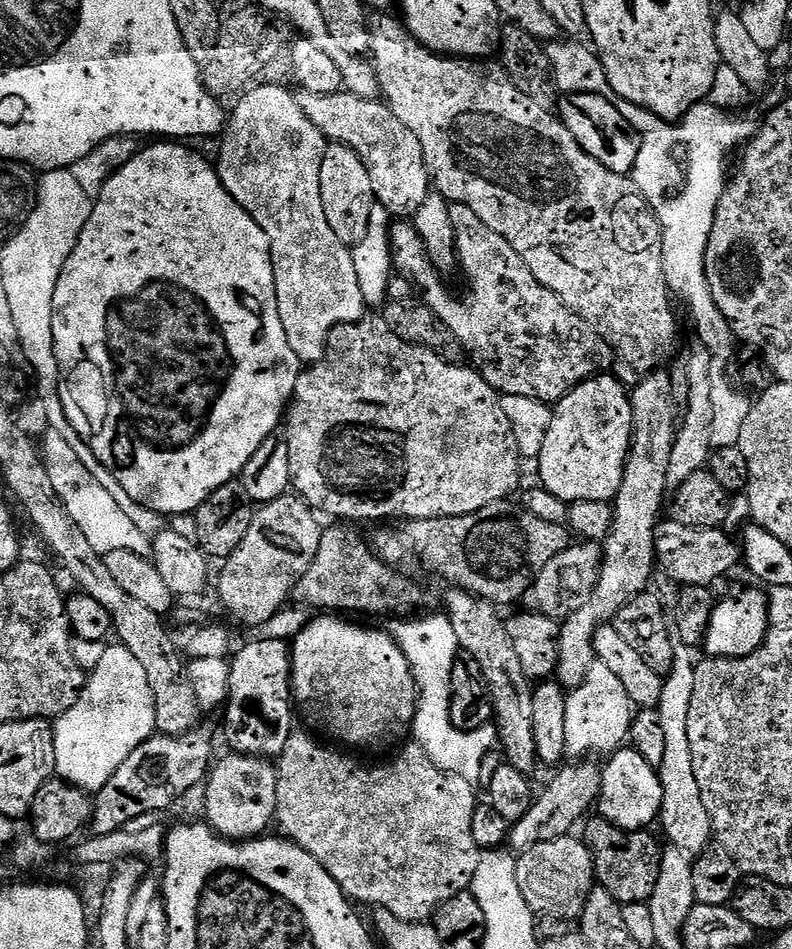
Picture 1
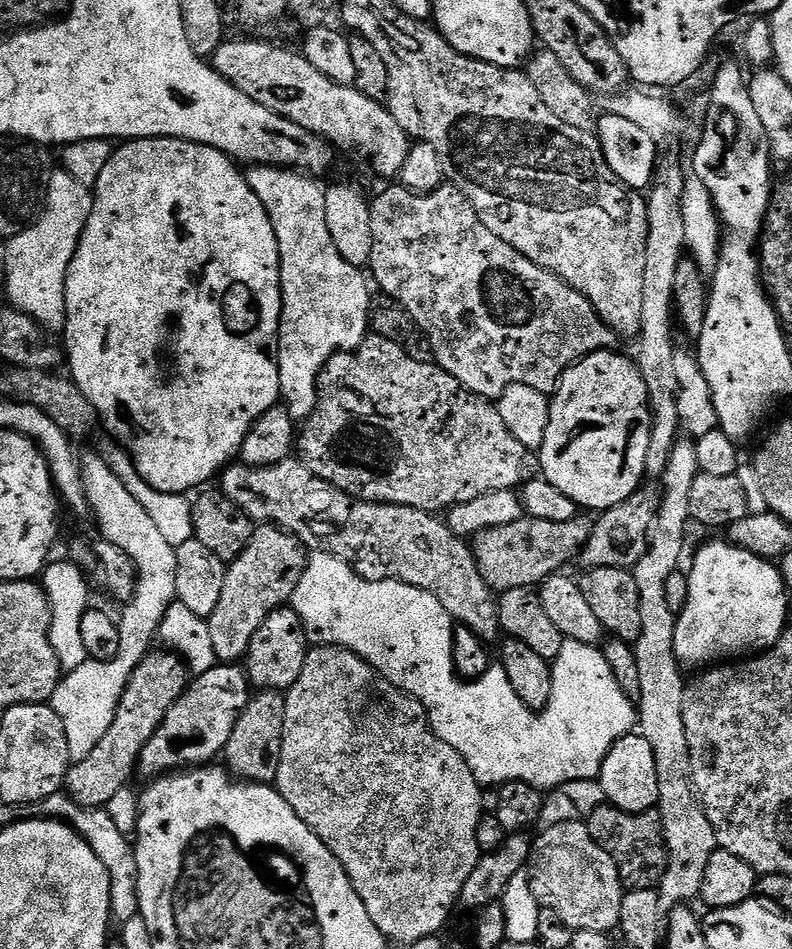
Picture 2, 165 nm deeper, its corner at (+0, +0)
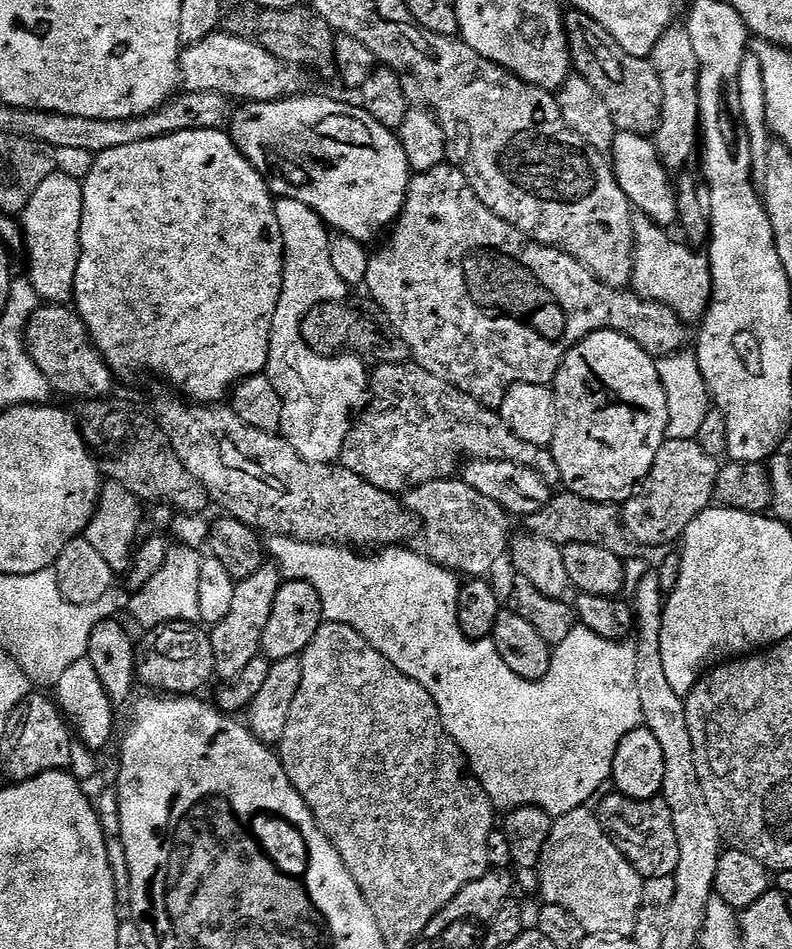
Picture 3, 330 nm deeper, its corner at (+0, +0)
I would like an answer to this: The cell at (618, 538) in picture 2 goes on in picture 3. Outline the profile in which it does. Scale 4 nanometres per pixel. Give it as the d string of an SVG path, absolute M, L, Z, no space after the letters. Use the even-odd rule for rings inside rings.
M665 439L650 474L622 505L624 528L629 537L637 545L645 544L648 548L660 548L675 540L677 543L690 522L713 503L720 470L718 460L706 454L696 440Z

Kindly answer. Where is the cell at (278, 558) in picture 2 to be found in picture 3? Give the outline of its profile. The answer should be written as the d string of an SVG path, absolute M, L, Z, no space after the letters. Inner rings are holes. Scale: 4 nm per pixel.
M275 566L262 567L258 574L250 574L250 578L237 583L230 614L210 632L211 645L214 646L215 672L219 679L222 678L221 681L235 681L252 660L259 657L262 634L270 622L270 610L274 610L274 598L278 598L281 583L282 573Z

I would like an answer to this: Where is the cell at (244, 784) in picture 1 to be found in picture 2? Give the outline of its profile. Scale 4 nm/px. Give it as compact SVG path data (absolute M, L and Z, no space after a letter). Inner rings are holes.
M260 690L251 697L248 705L242 710L222 753L222 760L225 760L223 763L233 777L250 784L272 784L275 781L286 722L284 698L283 691Z

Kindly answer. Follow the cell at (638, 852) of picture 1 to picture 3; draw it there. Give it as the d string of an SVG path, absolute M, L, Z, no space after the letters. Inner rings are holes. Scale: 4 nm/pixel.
M611 794L595 809L602 822L602 830L618 846L618 850L645 880L675 876L678 870L678 834L674 834L674 818L663 798L635 800L629 796Z

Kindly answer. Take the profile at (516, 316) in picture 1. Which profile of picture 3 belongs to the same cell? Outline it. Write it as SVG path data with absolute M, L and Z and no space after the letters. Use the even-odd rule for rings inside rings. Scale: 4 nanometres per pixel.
M447 162L440 164L434 170L417 172L409 179L408 198L390 235L392 237L389 238L388 244L382 245L377 252L371 253L368 273L364 279L364 284L369 292L367 295L388 315L390 322L396 325L402 342L406 342L406 346L410 346L412 360L415 363L425 368L430 374L442 378L442 382L450 382L450 386L462 390L467 396L473 396L478 403L486 405L487 408L498 410L502 406L504 395L515 384L551 385L560 372L568 351L595 332L622 334L626 338L638 342L642 346L642 350L646 350L653 358L675 356L687 349L684 347L688 344L689 325L681 320L673 308L667 308L665 304L659 304L653 300L644 300L632 290L606 286L592 271L586 266L582 266L582 262L578 262L570 254L531 240L526 234L522 234L517 228L510 226L510 222L506 222L498 214L494 214L494 210L487 208L474 194L470 182Z

